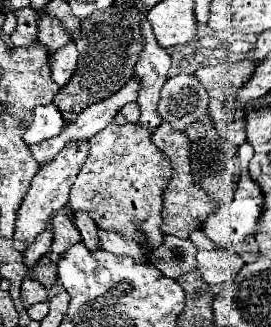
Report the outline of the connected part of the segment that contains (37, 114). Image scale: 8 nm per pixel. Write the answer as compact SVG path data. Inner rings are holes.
M49 104L49 106L37 106L33 110L33 122L31 126L25 130L23 134L23 140L27 144L39 144L47 138L53 138L57 136L63 128L65 128L65 120L59 112L59 108L55 104Z

